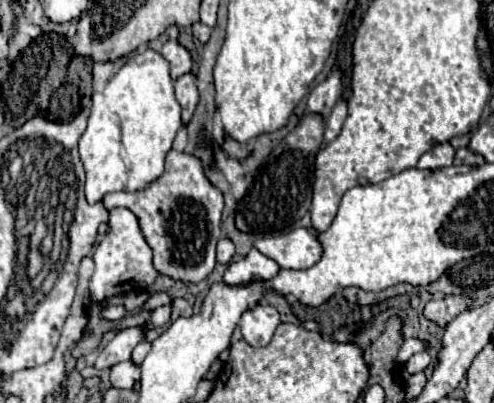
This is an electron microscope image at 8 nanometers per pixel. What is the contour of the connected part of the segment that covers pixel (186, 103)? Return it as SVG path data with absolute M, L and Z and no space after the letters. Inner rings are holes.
M182 75L176 85L174 85L174 93L176 93L176 101L182 107L182 123L188 125L196 105L198 105L198 89L196 89L196 77L194 75Z

